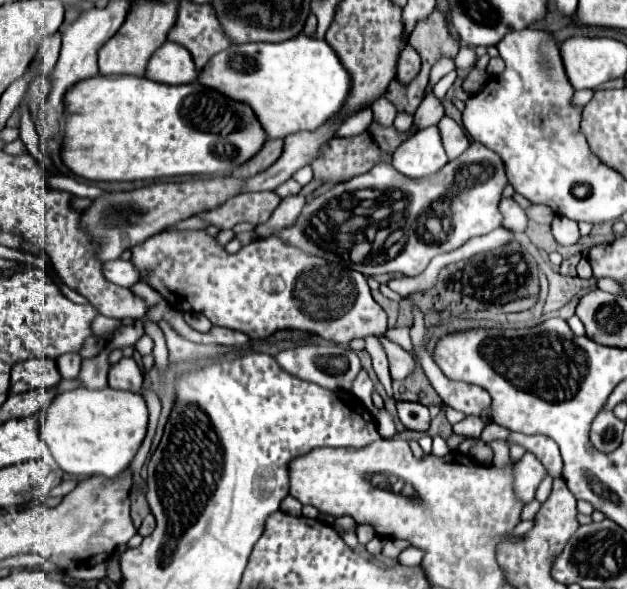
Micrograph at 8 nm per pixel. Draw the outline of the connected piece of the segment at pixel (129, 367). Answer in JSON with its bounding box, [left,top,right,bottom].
[109,358,143,392]

